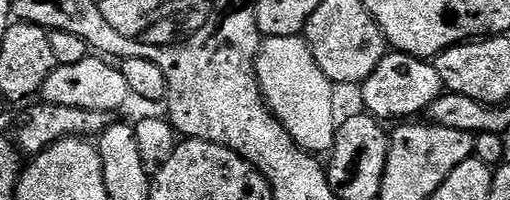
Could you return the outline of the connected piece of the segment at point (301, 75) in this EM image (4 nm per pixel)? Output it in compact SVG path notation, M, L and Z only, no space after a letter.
M301 35L263 39L258 52L258 85L262 87L262 97L274 117L305 152L329 153L338 132L332 116L333 84L324 70L316 66L316 58L312 58L312 50Z

